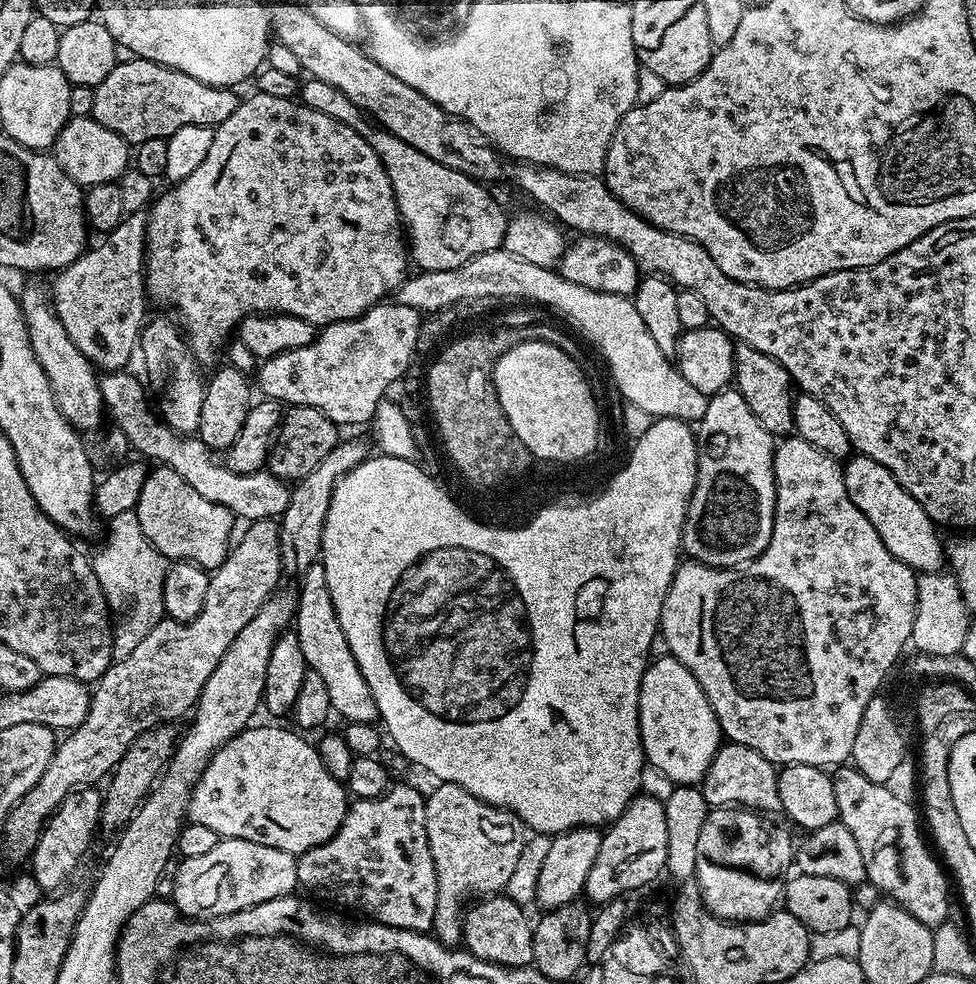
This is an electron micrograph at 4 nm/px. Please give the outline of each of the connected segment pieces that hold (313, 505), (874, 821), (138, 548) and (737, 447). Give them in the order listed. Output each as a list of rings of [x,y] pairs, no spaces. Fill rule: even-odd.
[[[341,439],[334,446],[334,450],[330,450],[330,454],[326,454],[326,458],[322,458],[322,462],[314,466],[314,470],[310,470],[310,474],[295,481],[290,502],[278,518],[282,566],[289,577],[291,575],[296,576],[295,578],[303,577],[305,570],[321,559],[326,514],[330,510],[330,498],[334,494],[336,483],[363,460],[367,460],[369,455],[370,448],[368,449],[362,441]]]
[[[840,766],[831,773],[834,782],[834,798],[838,798],[838,817],[854,837],[864,862],[867,883],[873,885],[877,893],[886,894],[889,901],[906,908],[914,918],[935,930],[950,916],[950,880],[941,861],[932,853],[924,837],[917,809],[903,800],[896,792],[891,792],[888,784],[870,782],[855,766]]]
[[[135,511],[111,517],[107,524],[108,537],[96,553],[91,553],[90,559],[94,574],[108,597],[109,609],[120,615],[120,621],[115,621],[112,638],[112,659],[117,661],[132,653],[134,646],[154,630],[157,622],[165,619],[162,586],[170,561],[148,541],[146,534],[142,534]]]
[[[735,387],[715,392],[708,401],[706,414],[698,422],[696,432],[696,481],[686,510],[684,529],[680,543],[697,564],[711,568],[734,568],[747,566],[766,550],[776,517],[776,483],[774,482],[774,454],[776,444],[771,432],[750,414],[746,398]]]

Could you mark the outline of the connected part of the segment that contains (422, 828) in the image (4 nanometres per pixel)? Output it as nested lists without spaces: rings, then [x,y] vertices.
[[[393,783],[388,791],[383,792],[381,796],[374,798],[353,799],[348,805],[348,812],[344,816],[344,821],[338,826],[338,830],[326,842],[314,846],[310,850],[299,853],[296,856],[296,883],[301,889],[305,888],[309,897],[317,901],[329,900],[332,904],[337,904],[340,908],[353,908],[361,917],[377,924],[385,924],[391,928],[405,928],[411,932],[422,932],[425,934],[433,931],[432,923],[434,922],[434,906],[438,902],[438,874],[434,870],[434,858],[430,854],[430,842],[426,838],[426,806],[424,805],[426,796],[422,791],[411,788],[408,784]]]

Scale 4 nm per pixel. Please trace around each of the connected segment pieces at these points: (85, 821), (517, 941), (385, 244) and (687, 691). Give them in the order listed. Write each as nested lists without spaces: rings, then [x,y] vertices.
[[[99,787],[76,788],[66,794],[66,798],[56,807],[56,813],[44,823],[38,846],[32,851],[30,865],[32,876],[40,890],[56,890],[68,880],[68,875],[80,864],[80,859],[92,844],[92,835],[100,828],[100,801],[102,792]]]
[[[497,894],[483,897],[471,905],[464,914],[464,934],[462,944],[491,964],[503,968],[526,968],[534,958],[533,921],[528,921],[525,905],[514,902],[509,896]]]
[[[253,91],[253,96],[244,96],[239,106],[234,110],[234,114],[230,114],[230,118],[226,118],[226,122],[215,125],[214,142],[210,142],[210,150],[206,154],[205,160],[193,170],[191,174],[186,174],[186,178],[175,181],[171,185],[169,192],[164,192],[155,197],[154,203],[151,205],[150,211],[146,216],[146,255],[144,257],[144,287],[146,296],[149,301],[157,300],[160,304],[169,304],[174,311],[180,315],[180,324],[184,327],[184,332],[188,335],[186,338],[187,347],[193,356],[201,365],[215,365],[216,351],[223,349],[227,345],[234,330],[239,329],[240,324],[247,316],[258,316],[261,314],[279,314],[281,316],[293,316],[294,318],[302,318],[306,322],[323,326],[333,324],[339,320],[353,320],[356,316],[361,316],[366,310],[370,310],[376,304],[381,303],[385,298],[391,297],[396,289],[400,287],[401,282],[409,275],[410,269],[410,252],[406,247],[406,232],[402,227],[400,219],[400,207],[396,204],[396,195],[390,186],[390,178],[386,174],[386,170],[382,166],[382,162],[378,158],[378,154],[374,154],[374,150],[361,138],[358,133],[353,130],[351,123],[335,120],[332,116],[327,116],[324,112],[319,112],[316,108],[311,108],[308,104],[299,104],[299,99],[287,100],[286,98],[274,98],[273,95],[264,94],[259,91]]]
[[[664,654],[661,660],[653,659],[640,683],[640,741],[644,747],[644,759],[652,764],[676,786],[696,786],[701,783],[714,762],[714,754],[722,743],[720,723],[694,674],[681,660]]]

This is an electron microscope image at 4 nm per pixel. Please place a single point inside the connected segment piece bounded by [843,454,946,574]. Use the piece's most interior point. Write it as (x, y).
(909, 533)

